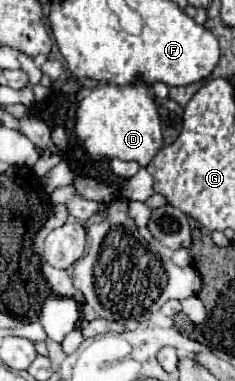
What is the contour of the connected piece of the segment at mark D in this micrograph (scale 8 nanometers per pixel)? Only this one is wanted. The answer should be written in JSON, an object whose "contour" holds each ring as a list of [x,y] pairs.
{"contour":[[[144,83],[126,85],[126,87],[104,85],[92,89],[90,95],[82,99],[76,111],[74,133],[78,135],[90,157],[94,159],[116,157],[120,161],[136,161],[140,167],[146,167],[164,145],[160,115]]]}

